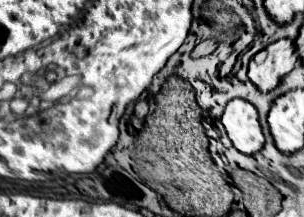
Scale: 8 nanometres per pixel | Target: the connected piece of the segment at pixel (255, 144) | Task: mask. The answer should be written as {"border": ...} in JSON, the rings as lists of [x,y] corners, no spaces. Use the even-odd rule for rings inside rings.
{"border":[[[242,98],[230,100],[222,114],[222,124],[236,150],[244,154],[256,154],[264,146],[264,134],[258,122],[258,110],[248,100]]]}

